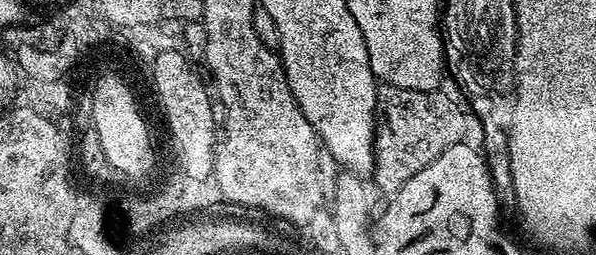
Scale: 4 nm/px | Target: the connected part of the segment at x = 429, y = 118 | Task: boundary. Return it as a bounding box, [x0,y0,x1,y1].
[374,86,463,195]

